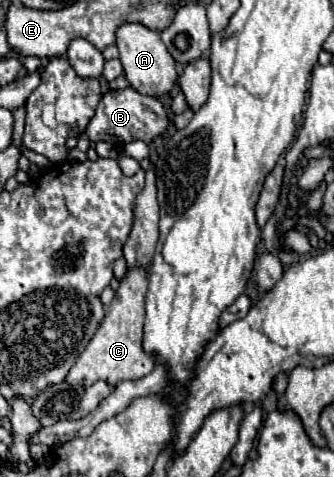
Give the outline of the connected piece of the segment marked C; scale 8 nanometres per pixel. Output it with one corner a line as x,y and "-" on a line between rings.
144,268
128,270
126,278
120,282
120,288
114,294
114,300
92,336
86,350
76,358
66,382
70,386
92,386
96,380
106,380
110,386
116,386
122,380
138,380
150,374
156,366
152,354
142,350
142,320
144,320
144,296
148,286
148,272

